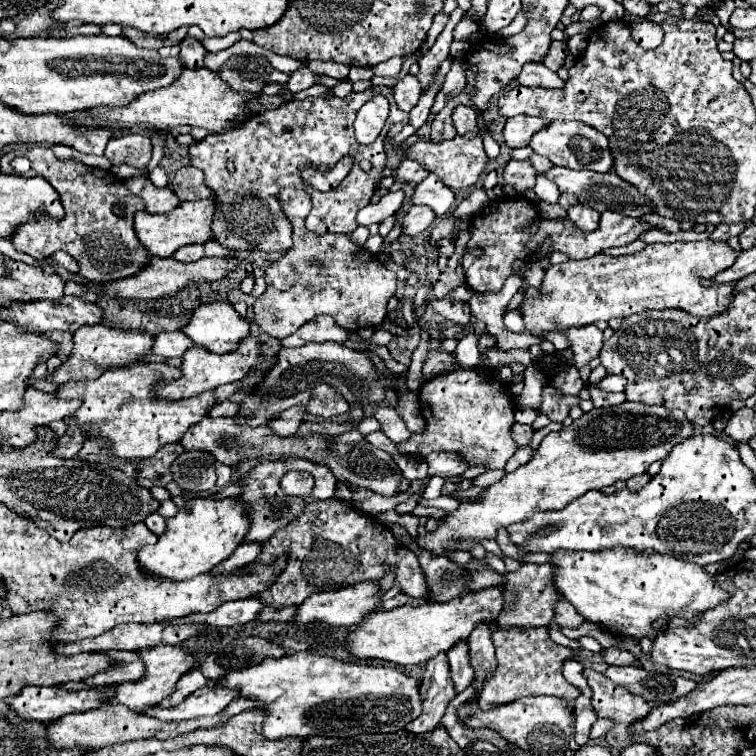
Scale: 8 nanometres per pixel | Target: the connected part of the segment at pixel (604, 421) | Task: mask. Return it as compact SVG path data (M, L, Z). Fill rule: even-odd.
M621 403L617 407L593 409L583 413L573 425L549 433L537 455L527 463L507 473L501 481L487 487L477 499L459 503L457 511L447 513L437 521L435 531L413 537L413 541L433 553L449 555L453 551L469 551L483 539L495 539L499 527L509 527L527 521L533 513L557 511L575 501L587 491L613 485L617 479L629 479L649 469L653 461L665 459L671 449L683 439L691 437L693 425L681 411L669 411L659 405Z

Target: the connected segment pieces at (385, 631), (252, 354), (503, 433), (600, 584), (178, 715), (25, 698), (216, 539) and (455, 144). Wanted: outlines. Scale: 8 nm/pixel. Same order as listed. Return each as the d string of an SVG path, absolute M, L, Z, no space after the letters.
M489 587L479 593L461 595L459 599L451 599L447 603L427 603L419 607L403 605L391 611L377 609L347 635L345 645L349 655L355 659L383 659L397 665L425 663L433 655L449 651L457 641L467 639L477 623L491 621L495 627L495 619L503 607L503 601L503 593L495 587Z
M251 335L245 337L235 351L223 353L223 355L215 355L215 353L203 351L203 347L193 345L183 353L183 363L179 367L181 377L173 379L173 381L159 381L155 385L155 395L159 395L161 399L185 399L185 397L193 397L193 395L211 391L219 385L239 381L249 369L255 367L259 353L261 353L261 343L259 343L257 337L251 337Z
M455 369L451 373L443 373L443 375L429 379L421 387L419 399L421 399L421 415L427 423L425 431L413 433L407 441L397 443L395 449L399 455L427 457L431 453L447 453L447 455L461 457L467 463L467 467L485 467L487 471L505 469L507 461L515 455L517 443L511 437L513 425L515 425L515 403L513 403L509 385L503 383L497 373L485 375L475 369Z
M611 547L601 551L555 551L551 553L551 567L553 571L553 587L559 591L561 597L565 597L583 617L585 621L597 623L611 631L613 635L625 635L641 639L645 635L651 635L651 639L657 633L651 633L651 623L659 617L671 619L673 615L685 615L691 619L697 613L703 613L711 607L715 607L719 601L727 599L727 593L721 591L713 577L699 565L679 561L669 555L661 555L657 551L635 551L631 547Z
M209 683L209 687L197 689L195 693L185 697L185 701L179 703L177 707L165 709L165 707L153 705L153 707L147 707L143 713L157 717L159 721L179 723L195 717L213 717L219 711L223 711L233 699L235 695L231 695L229 691L211 691L211 683Z
M23 687L21 693L11 697L9 711L27 721L49 723L59 715L79 713L99 707L99 695L93 689L87 691L63 691L59 687Z
M195 497L189 499L175 517L167 519L167 529L163 535L159 535L155 545L143 545L137 549L137 563L147 575L171 581L187 581L225 561L243 541L247 527L249 521L243 515L243 505L239 499L227 497L217 501L211 497Z
M465 133L465 135L455 135L455 139L449 139L449 141L441 141L441 143L433 143L433 141L417 141L409 147L405 147L405 143L401 143L397 147L399 155L401 157L407 157L407 159L413 159L417 161L421 167L425 167L427 171L435 173L449 189L457 191L457 189L463 189L463 187L469 187L473 185L483 167L485 167L485 161L487 161L487 155L483 151L483 139L481 135L477 133Z

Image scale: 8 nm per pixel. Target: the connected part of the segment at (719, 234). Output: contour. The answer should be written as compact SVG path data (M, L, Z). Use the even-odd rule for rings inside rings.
M747 221L747 223L733 223L733 225L725 225L725 223L721 223L721 225L717 225L715 229L713 229L713 233L711 233L711 237L709 239L715 239L715 241L723 241L723 243L727 243L731 237L735 237L735 235L739 235L747 225L751 225L751 221Z

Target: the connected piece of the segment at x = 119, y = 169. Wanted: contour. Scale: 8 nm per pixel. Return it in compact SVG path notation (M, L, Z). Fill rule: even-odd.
M117 165L117 167L111 167L111 173L119 175L119 179L123 181L131 175L145 175L145 169L135 169L135 167L129 167L129 165Z

